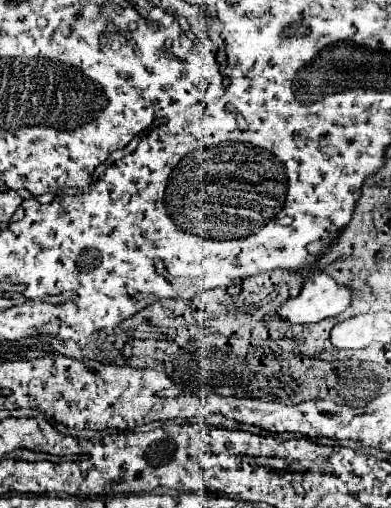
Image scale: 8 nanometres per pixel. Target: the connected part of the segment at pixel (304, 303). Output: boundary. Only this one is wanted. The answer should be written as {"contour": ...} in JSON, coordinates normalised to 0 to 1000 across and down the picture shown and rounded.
{"contour":[[[826,533],[795,537],[775,557],[760,589],[719,600],[708,616],[744,636],[811,636],[831,624],[877,616],[898,596],[898,573],[857,557]]]}

